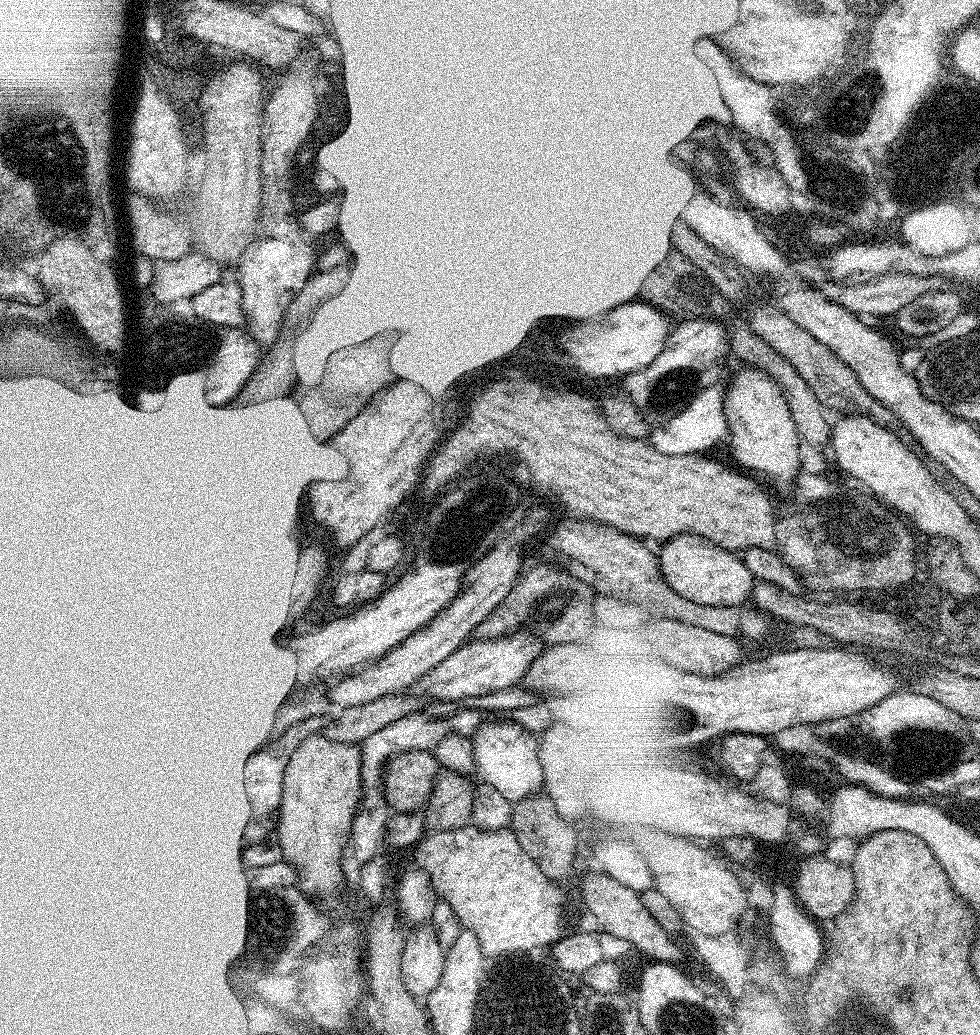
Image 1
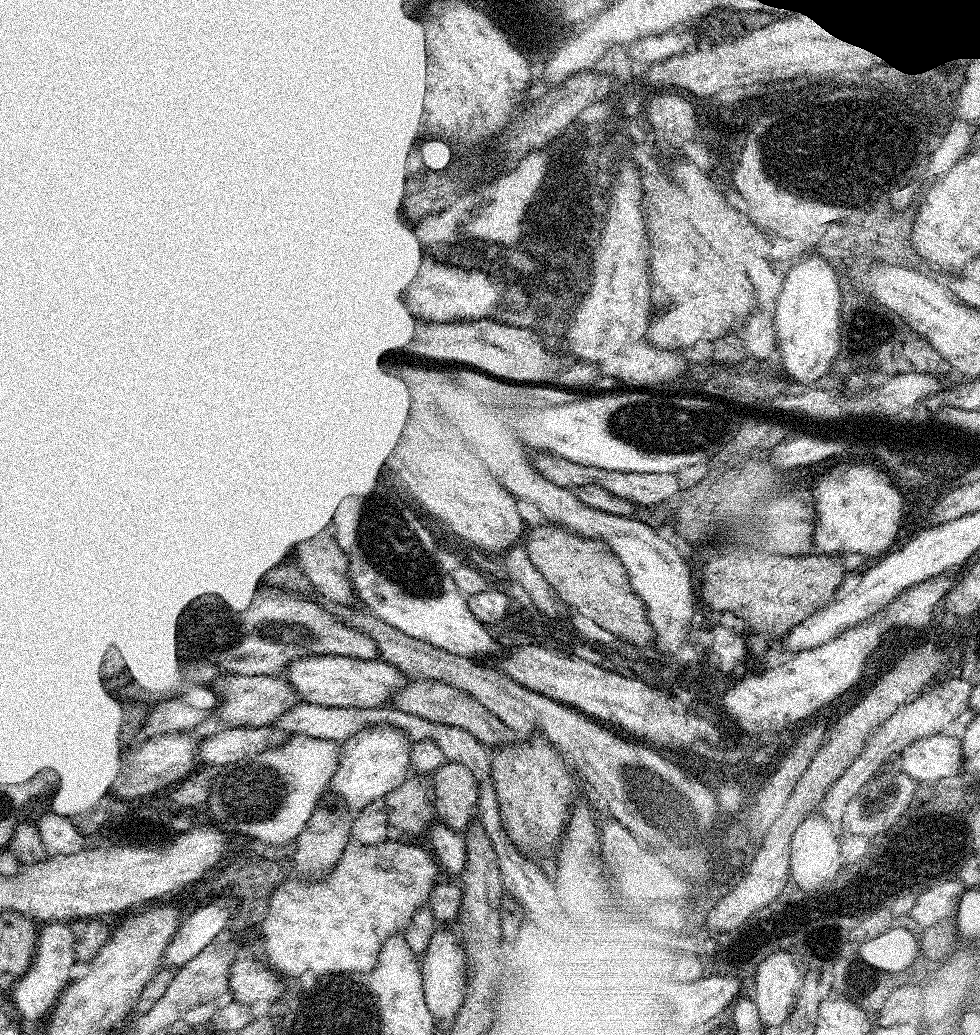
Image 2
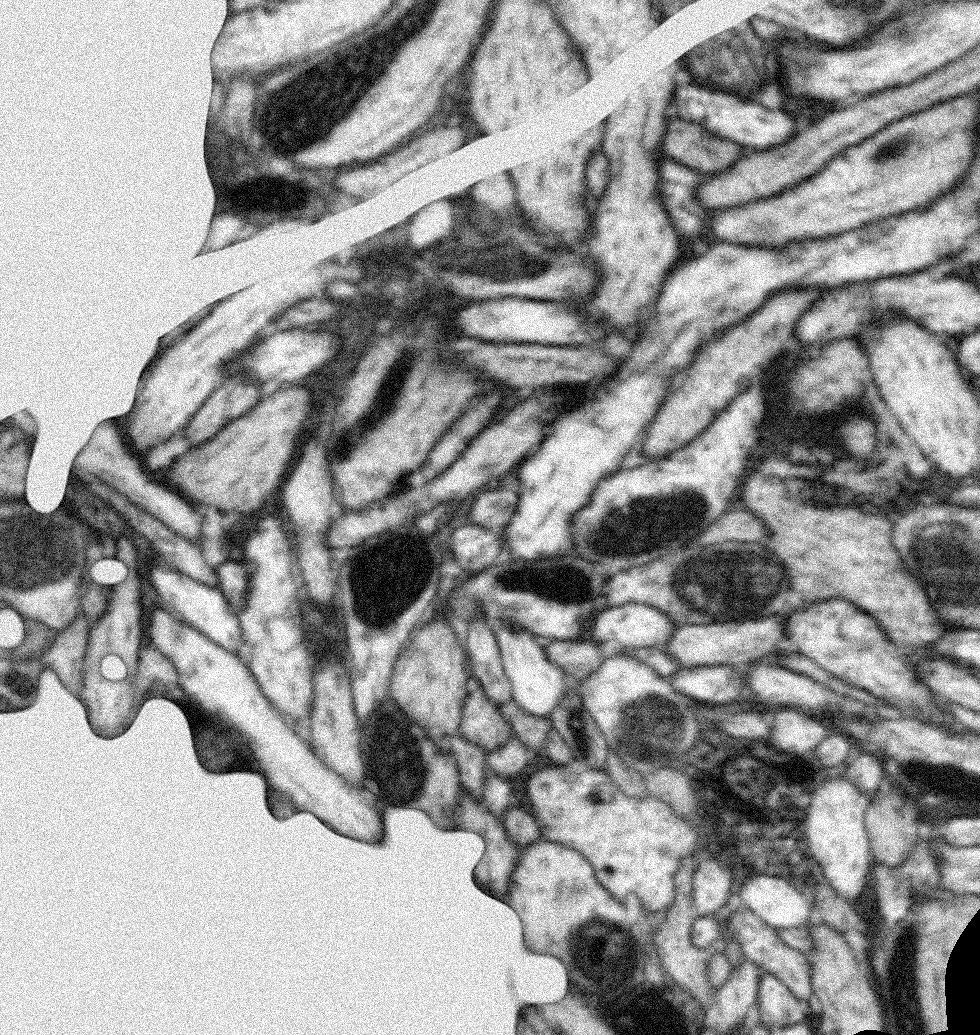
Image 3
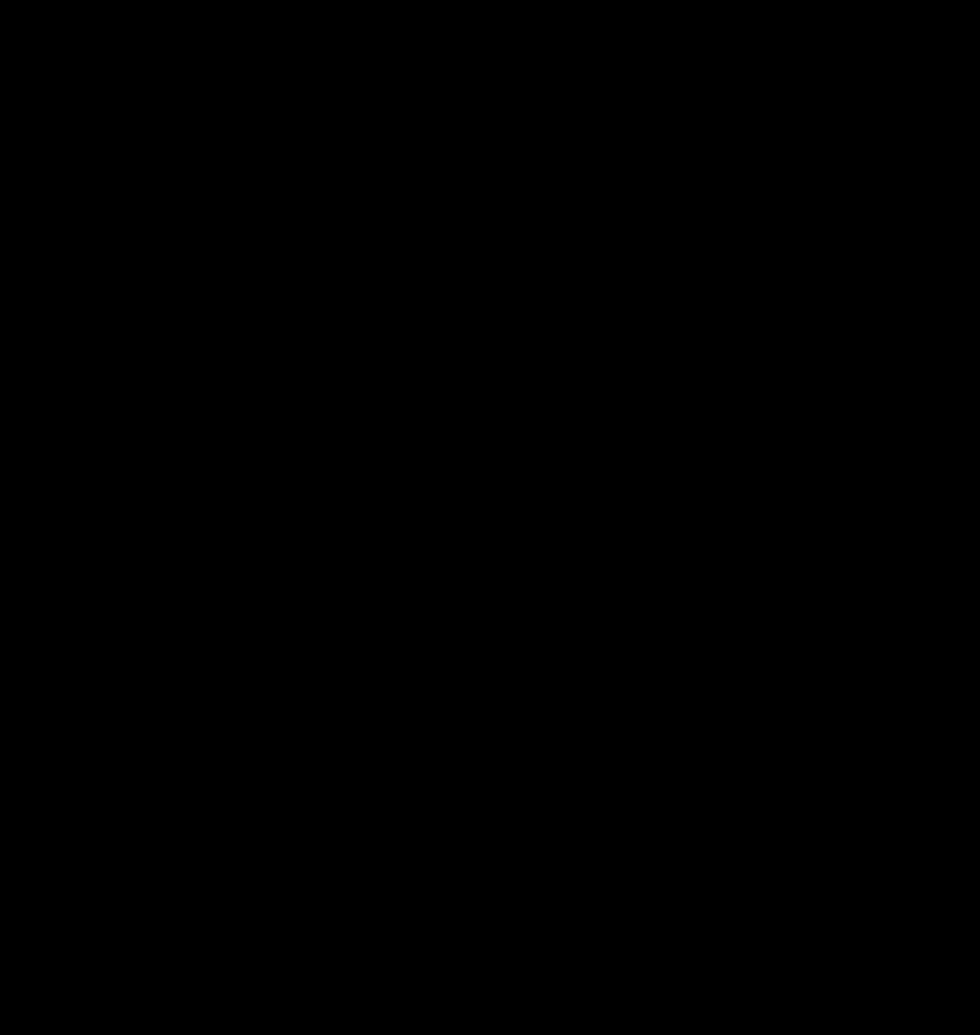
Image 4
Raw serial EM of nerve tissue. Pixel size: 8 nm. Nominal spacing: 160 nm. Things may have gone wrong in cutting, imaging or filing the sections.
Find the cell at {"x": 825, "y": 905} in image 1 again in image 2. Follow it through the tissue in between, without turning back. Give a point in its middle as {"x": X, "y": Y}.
{"x": 9, "y": 943}

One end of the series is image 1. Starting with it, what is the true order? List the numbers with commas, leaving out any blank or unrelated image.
1, 2, 3

